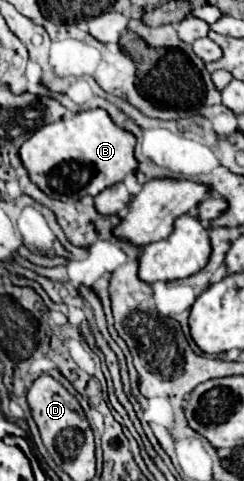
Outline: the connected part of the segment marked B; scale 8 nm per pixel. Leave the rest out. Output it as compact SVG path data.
M96 108L77 114L66 110L64 117L34 132L18 152L30 180L46 196L62 202L80 200L86 194L96 196L136 170L136 138L118 128L104 110Z

